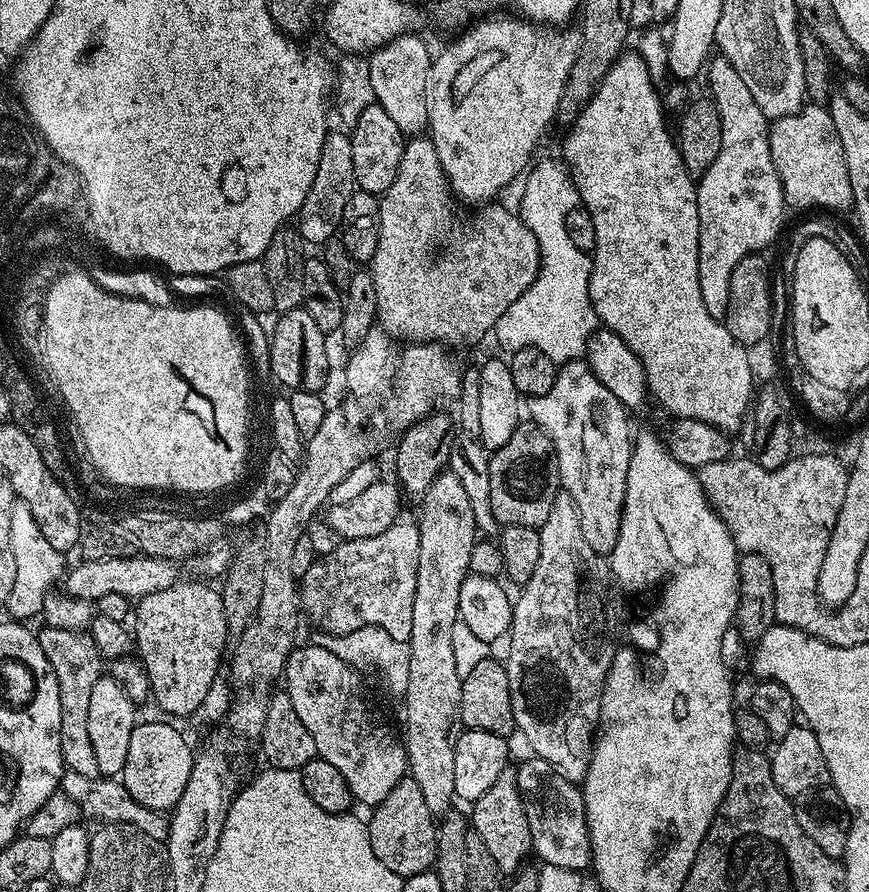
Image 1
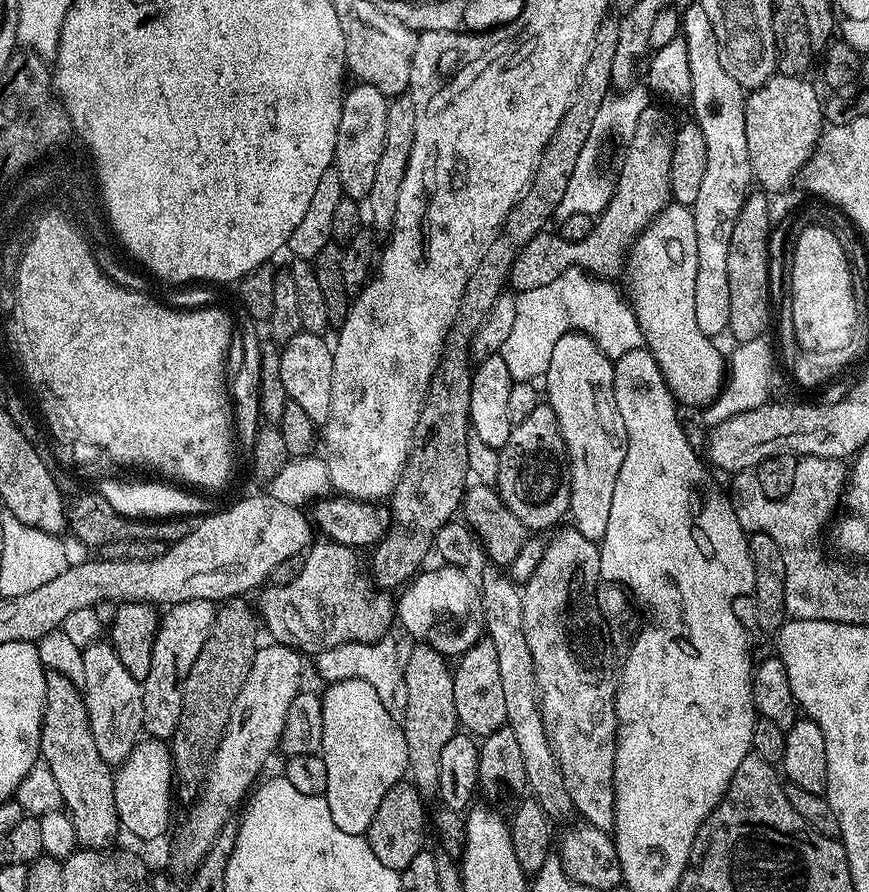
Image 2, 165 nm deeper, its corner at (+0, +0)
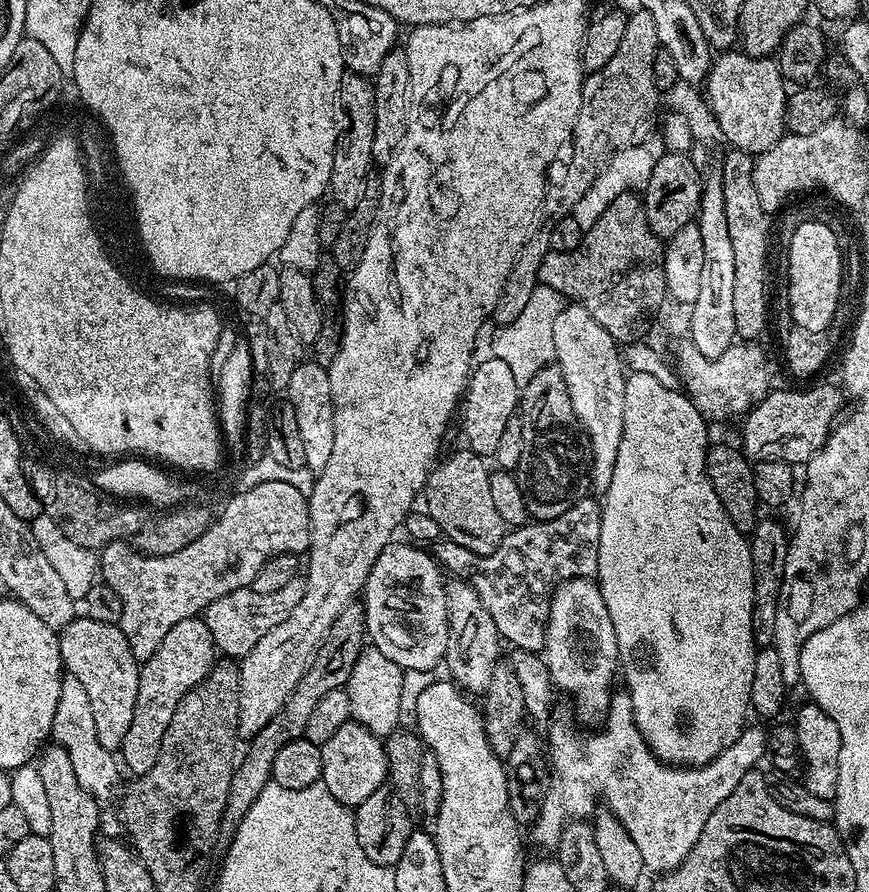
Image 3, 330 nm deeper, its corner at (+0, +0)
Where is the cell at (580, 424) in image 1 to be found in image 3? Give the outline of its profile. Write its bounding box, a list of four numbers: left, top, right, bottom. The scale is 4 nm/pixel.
[554,302,626,494]

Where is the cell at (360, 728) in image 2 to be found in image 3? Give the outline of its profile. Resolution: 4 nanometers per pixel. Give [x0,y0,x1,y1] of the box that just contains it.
[321,722,388,806]

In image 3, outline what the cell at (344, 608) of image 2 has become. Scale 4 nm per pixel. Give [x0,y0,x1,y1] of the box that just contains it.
[202,583,301,658]

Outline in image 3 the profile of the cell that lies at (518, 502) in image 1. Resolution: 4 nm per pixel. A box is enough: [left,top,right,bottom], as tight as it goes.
[514,364,592,521]

